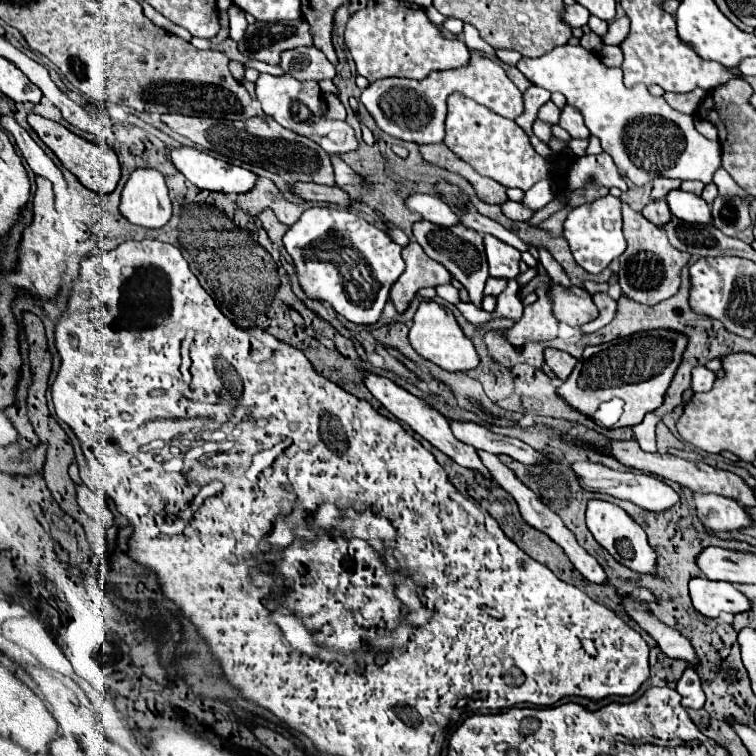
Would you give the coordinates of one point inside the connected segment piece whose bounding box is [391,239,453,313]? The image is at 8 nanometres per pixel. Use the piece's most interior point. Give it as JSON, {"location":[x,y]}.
{"location":[421,271]}

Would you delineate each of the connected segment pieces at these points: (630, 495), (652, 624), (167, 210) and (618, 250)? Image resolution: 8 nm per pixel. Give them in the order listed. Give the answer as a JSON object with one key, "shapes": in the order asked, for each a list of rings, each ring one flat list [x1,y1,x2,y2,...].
{"shapes":[[[575,463,573,469,579,475,579,481,581,481,583,489,607,493,607,495,613,495,613,497,619,497,619,499,631,499,635,505,639,505,647,511,655,511,655,513,665,511,667,507,673,507,681,499,667,483,663,483,661,479,657,479,653,475,647,475,647,473,631,473,631,471,621,473,621,471,613,471,605,465,599,465,599,463]],[[627,599,625,601,625,611,659,643,659,647,663,649,665,655,669,655,671,659,685,659,691,665,697,663,697,657,695,657,695,651,693,651,691,643,679,631,663,625,651,613,639,609,639,599]],[[153,167,135,169,123,187,119,211,133,225,163,227,171,217,171,199,163,175]],[[607,195,571,209,565,219,563,237,569,241,575,261,587,273,601,273,615,257,625,251,625,239,621,231,621,201,613,195]]]}

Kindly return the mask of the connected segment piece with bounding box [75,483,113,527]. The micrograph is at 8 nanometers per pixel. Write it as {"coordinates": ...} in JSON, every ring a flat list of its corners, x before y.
{"coordinates":[[75,483,75,491,77,491,77,503,79,507,93,519,97,521,101,527,111,525,113,515,109,511,109,507,105,505,103,499,99,499,91,489,87,489,83,483]]}

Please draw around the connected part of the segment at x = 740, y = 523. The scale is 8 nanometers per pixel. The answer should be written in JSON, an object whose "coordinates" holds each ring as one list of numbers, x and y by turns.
{"coordinates":[[695,493,695,505,699,519,715,533,731,533,751,527,751,515,735,499,721,495]]}

